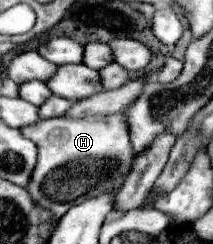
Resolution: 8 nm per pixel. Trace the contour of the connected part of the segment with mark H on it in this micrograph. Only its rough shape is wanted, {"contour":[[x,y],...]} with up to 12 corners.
{"contour":[[123,114],[41,120],[35,204],[59,220],[121,188],[135,156]]}

